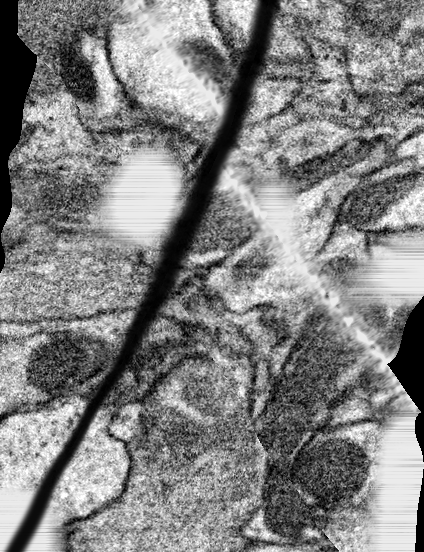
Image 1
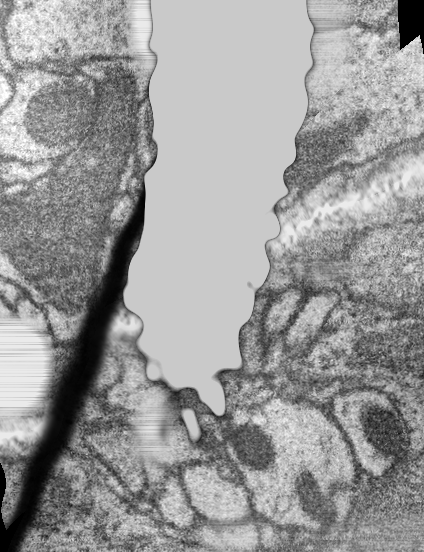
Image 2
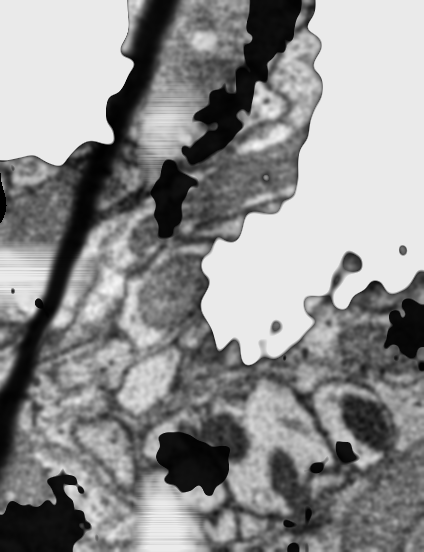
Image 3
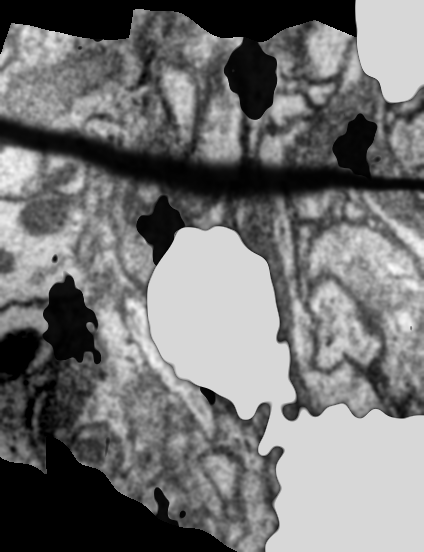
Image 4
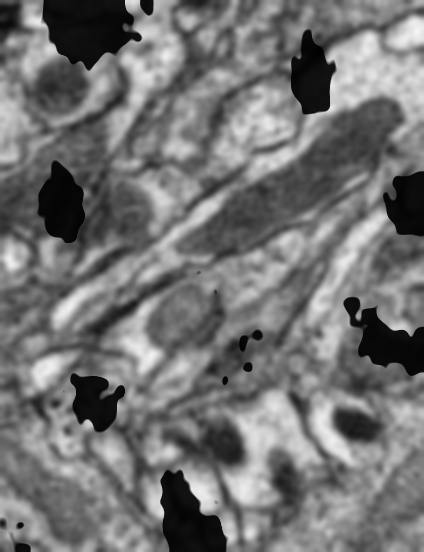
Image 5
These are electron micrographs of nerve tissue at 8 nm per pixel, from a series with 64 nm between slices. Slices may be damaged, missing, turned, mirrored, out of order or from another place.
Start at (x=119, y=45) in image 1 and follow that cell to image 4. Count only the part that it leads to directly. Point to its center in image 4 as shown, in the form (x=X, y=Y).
(x=26, y=250)

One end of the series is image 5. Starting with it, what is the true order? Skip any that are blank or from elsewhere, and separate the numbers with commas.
5, 4, 3, 2, 1

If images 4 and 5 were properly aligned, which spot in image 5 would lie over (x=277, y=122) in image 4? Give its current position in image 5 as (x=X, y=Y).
(x=27, y=274)

